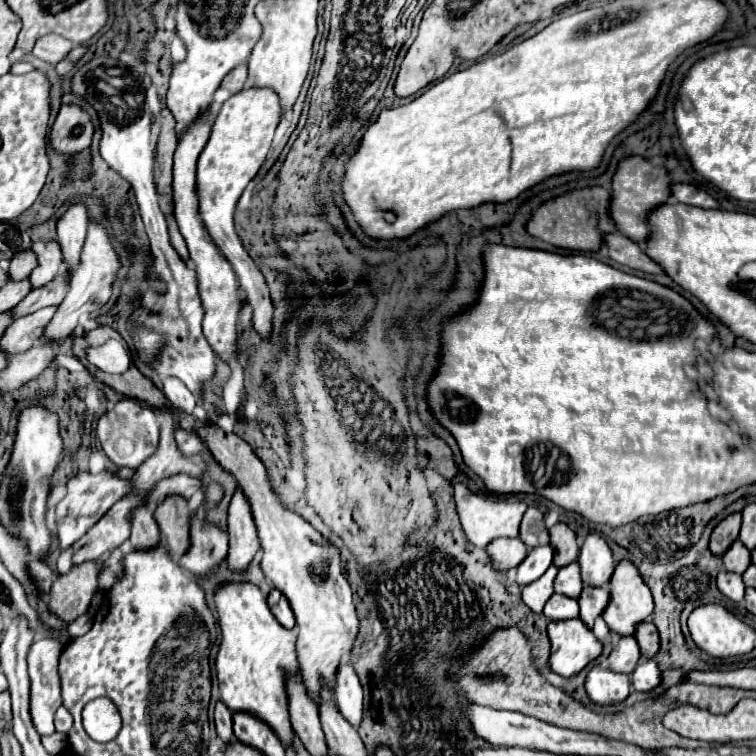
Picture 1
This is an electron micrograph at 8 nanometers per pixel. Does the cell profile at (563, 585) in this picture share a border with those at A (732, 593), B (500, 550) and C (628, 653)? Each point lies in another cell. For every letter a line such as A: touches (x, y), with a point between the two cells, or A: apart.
A: apart
B: apart
C: apart

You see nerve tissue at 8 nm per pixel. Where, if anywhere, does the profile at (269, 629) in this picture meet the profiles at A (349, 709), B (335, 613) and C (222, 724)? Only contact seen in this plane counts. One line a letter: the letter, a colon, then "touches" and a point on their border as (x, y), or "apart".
A: apart
B: touches (296, 650)
C: touches (226, 706)

